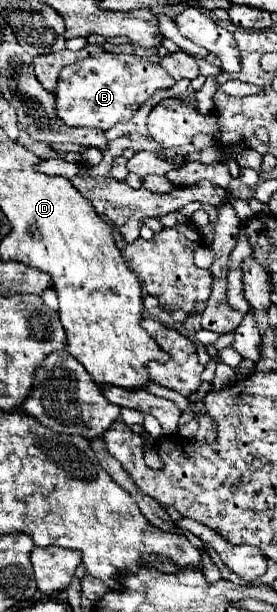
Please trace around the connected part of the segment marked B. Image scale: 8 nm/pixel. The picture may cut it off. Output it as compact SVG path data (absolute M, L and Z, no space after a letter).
M112 55L82 59L62 69L58 77L58 117L70 127L112 129L122 119L130 119L156 91L172 85L170 75L154 63L146 63L136 55Z

